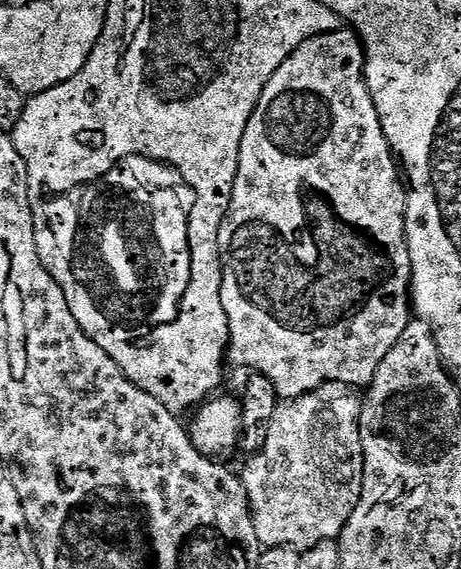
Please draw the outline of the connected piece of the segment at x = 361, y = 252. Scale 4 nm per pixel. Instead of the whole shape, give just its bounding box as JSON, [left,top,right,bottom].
[216,30,412,401]

